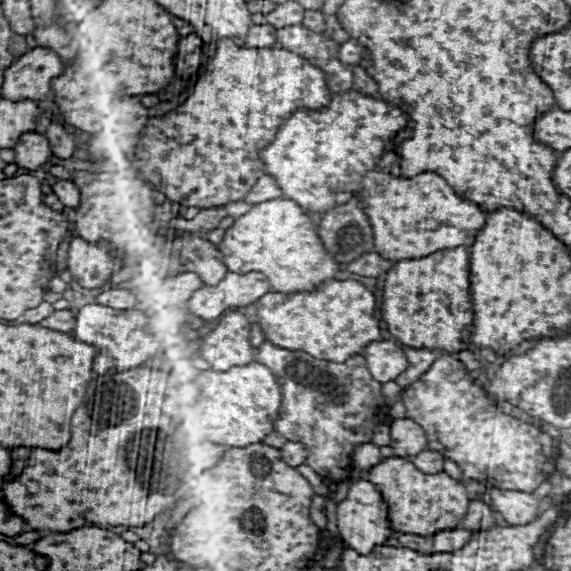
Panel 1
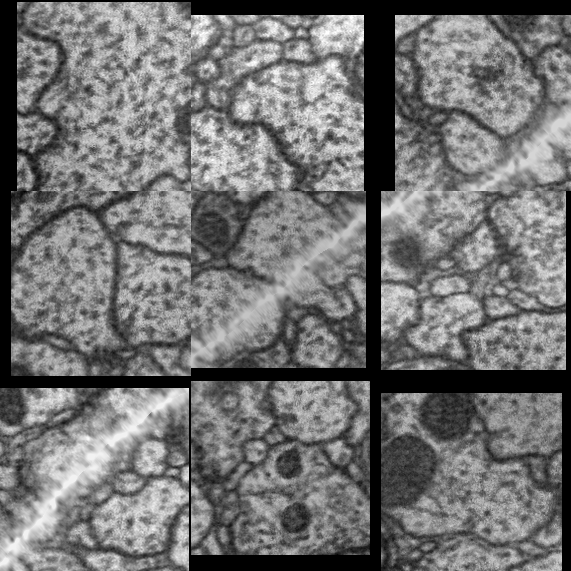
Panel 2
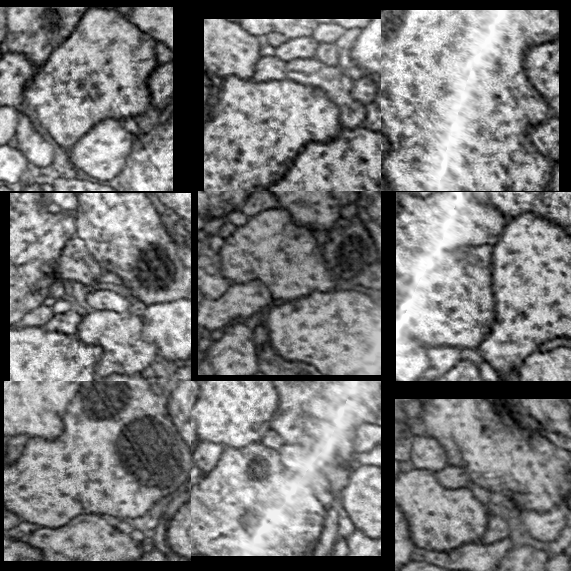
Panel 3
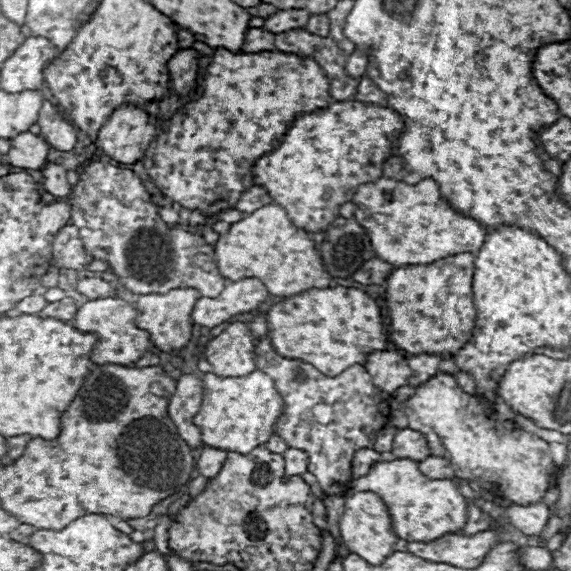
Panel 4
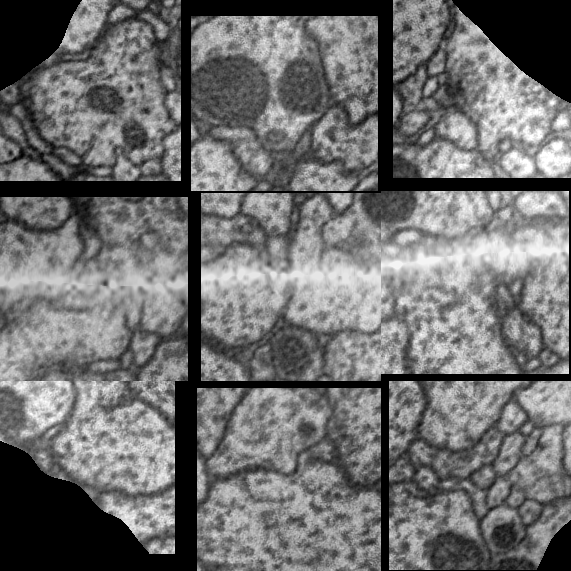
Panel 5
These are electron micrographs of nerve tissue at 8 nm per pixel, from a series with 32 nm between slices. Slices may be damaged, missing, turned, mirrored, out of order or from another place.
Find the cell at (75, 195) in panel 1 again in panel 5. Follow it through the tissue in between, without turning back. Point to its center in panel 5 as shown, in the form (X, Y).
(519, 166)

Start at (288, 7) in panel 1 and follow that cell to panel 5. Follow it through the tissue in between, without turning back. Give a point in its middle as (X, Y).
(509, 454)

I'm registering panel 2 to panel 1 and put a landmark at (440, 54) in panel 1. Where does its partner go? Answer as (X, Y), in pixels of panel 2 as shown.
(152, 57)

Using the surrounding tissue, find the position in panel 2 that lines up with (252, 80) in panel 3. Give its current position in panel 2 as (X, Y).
(317, 61)

